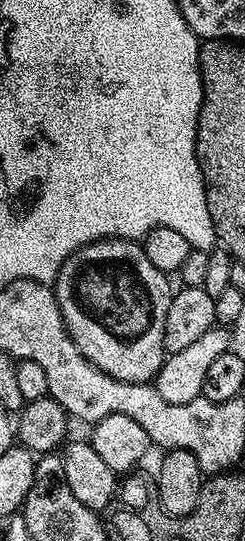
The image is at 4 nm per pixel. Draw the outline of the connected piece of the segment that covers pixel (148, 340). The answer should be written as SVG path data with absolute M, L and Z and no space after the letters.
M107 238L85 244L70 253L70 257L60 266L52 287L64 326L80 354L84 354L92 366L120 382L148 384L157 376L167 355L164 318L168 314L172 287L166 280L169 280L167 273L156 270L156 266L148 262L148 254L144 254L141 243Z

